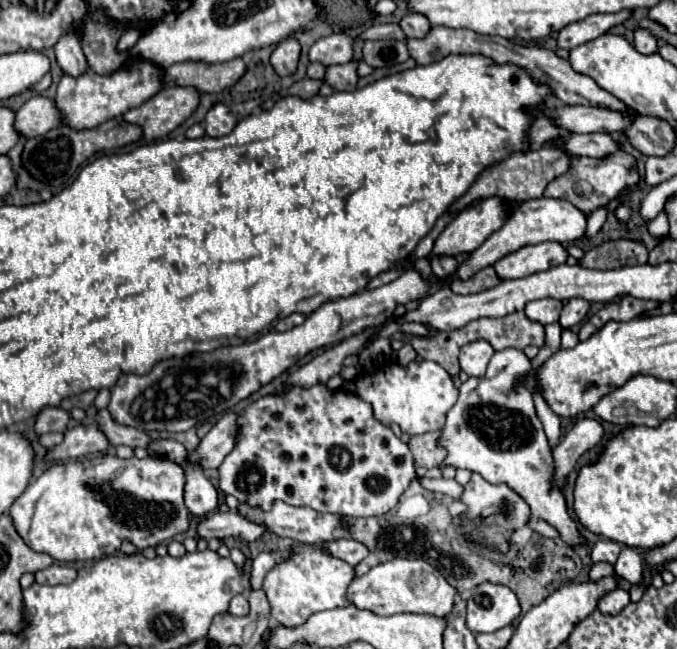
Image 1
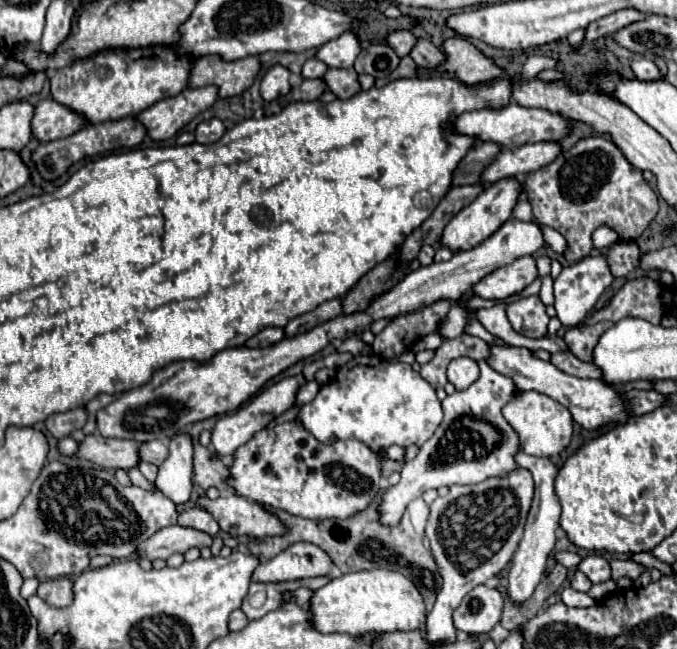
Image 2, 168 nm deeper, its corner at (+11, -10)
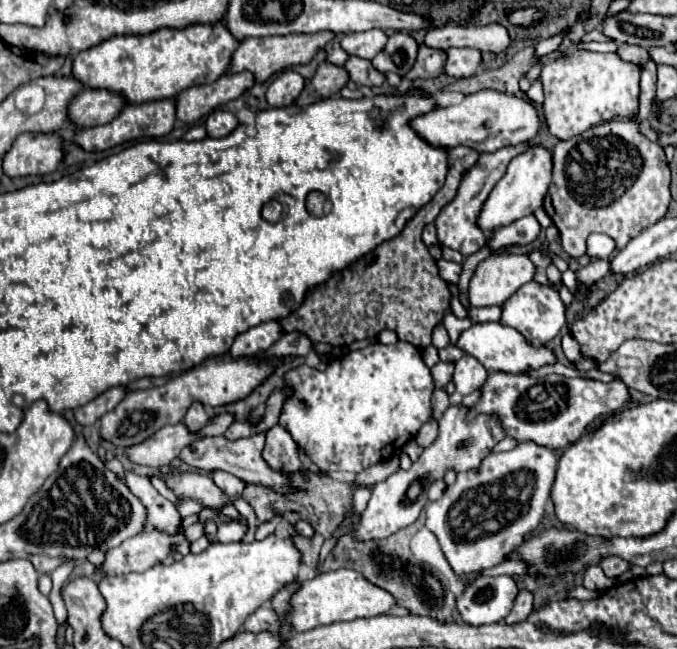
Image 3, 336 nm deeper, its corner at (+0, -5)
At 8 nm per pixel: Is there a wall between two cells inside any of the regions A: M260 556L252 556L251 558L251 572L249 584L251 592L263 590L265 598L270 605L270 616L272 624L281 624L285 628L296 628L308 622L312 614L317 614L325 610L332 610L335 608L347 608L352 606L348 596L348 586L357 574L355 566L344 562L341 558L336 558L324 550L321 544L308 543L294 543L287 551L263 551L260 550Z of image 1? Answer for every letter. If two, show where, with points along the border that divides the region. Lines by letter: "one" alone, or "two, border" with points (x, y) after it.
A: two, border (287, 551), (286, 557), (278, 561), (265, 574), (261, 582), (261, 588)

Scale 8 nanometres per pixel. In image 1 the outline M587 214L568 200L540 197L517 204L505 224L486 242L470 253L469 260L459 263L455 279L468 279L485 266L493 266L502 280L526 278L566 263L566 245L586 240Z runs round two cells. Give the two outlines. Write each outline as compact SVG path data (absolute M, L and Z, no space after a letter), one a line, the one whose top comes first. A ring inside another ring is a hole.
M540 197L521 202L517 204L517 210L510 212L505 224L493 232L480 248L470 253L469 260L459 263L455 279L468 279L485 266L493 266L506 254L530 244L547 241L561 242L563 245L580 243L580 238L586 240L587 221L587 214L568 200Z
M539 242L506 254L493 268L502 280L526 278L566 263L569 254L561 242Z

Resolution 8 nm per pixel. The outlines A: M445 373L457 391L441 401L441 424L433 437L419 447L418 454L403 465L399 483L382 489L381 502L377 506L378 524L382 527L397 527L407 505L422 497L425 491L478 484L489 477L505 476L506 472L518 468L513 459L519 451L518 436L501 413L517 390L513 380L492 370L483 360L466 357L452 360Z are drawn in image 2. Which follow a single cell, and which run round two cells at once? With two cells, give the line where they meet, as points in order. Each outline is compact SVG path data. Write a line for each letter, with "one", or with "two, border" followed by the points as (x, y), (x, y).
A: two, border (477, 361), (476, 363), (479, 368), (477, 379), (466, 388), (457, 391)

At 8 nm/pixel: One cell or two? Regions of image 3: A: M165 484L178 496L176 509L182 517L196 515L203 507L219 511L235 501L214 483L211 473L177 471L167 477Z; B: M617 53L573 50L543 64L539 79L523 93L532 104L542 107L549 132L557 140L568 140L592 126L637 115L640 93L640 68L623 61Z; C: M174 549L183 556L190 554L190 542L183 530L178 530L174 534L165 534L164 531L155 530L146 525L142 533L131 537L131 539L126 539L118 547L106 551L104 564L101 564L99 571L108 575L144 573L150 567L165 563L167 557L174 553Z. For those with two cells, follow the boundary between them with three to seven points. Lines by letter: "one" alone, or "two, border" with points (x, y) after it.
A: two, border (178, 496), (191, 498), (203, 506)
B: two, border (539, 79), (543, 90), (543, 100), (540, 106)
C: one

